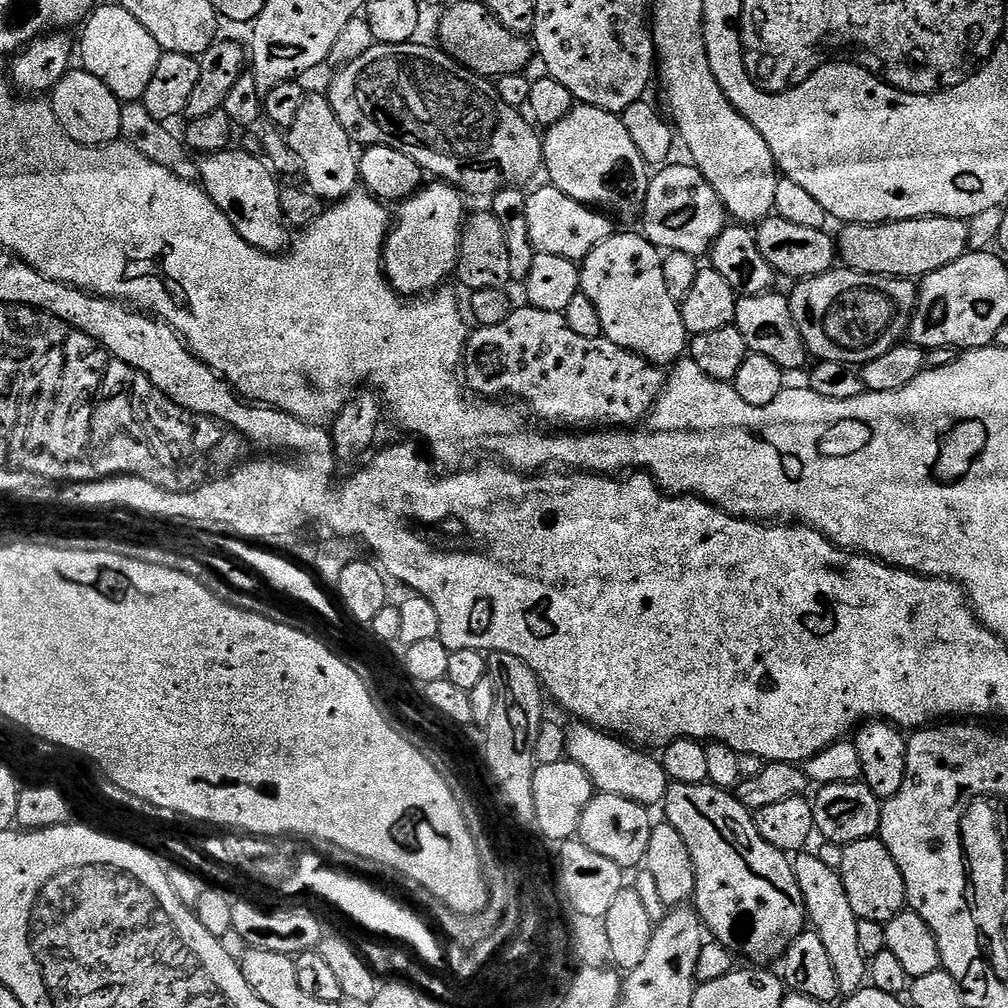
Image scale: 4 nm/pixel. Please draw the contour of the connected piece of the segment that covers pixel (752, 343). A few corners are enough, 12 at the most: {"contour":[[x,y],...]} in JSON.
{"contour":[[739,297],[734,327],[749,353],[792,374],[810,353],[789,297]]}

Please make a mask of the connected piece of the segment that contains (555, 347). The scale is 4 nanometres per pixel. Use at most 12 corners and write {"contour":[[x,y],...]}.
{"contour":[[517,307],[469,335],[477,397],[564,428],[639,423],[657,365]]}

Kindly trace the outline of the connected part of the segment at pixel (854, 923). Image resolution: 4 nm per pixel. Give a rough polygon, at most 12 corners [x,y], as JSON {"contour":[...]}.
{"contour":[[792,860],[809,925],[845,997],[865,987],[858,920],[837,869]]}

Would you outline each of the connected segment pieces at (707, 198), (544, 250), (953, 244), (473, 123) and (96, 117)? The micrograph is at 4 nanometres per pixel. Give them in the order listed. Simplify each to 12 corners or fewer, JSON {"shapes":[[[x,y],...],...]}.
{"shapes":[[[695,164],[648,181],[642,234],[704,258],[730,217]],[[551,186],[526,226],[542,254],[582,262],[612,236],[611,215]],[[945,216],[844,224],[843,267],[923,278],[969,251]],[[373,43],[326,95],[360,146],[469,197],[527,185],[542,136],[439,47]],[[70,70],[50,103],[87,148],[115,144],[122,102],[99,78]]]}

